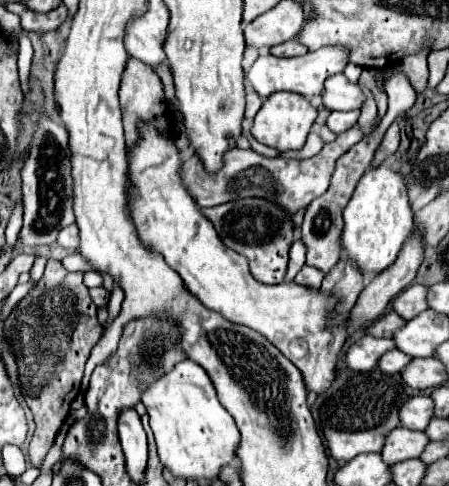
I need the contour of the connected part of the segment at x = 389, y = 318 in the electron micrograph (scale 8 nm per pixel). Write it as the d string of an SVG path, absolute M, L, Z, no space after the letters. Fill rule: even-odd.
M385 313L379 319L375 319L375 323L371 323L371 327L365 327L367 335L375 335L375 337L391 337L393 331L397 331L405 321L395 313Z

